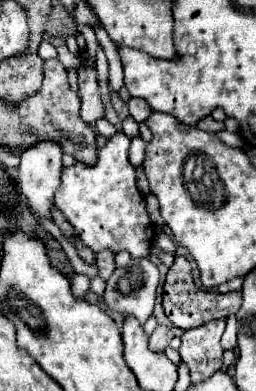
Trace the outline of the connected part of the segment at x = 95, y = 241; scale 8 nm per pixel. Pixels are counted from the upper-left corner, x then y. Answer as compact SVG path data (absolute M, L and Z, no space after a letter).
M117 132L113 138L109 138L105 148L99 150L99 160L95 166L89 168L85 164L73 164L69 168L63 168L61 170L61 186L57 188L57 194L55 194L55 206L65 214L65 218L71 222L71 226L77 230L79 238L93 252L99 252L103 248L109 248L113 252L127 250L133 258L145 258L145 256L149 256L149 248L151 248L155 232L153 232L149 214L145 210L143 194L139 192L137 182L135 182L135 168L129 164L129 158L127 158L129 144L131 144L131 140L123 132Z

